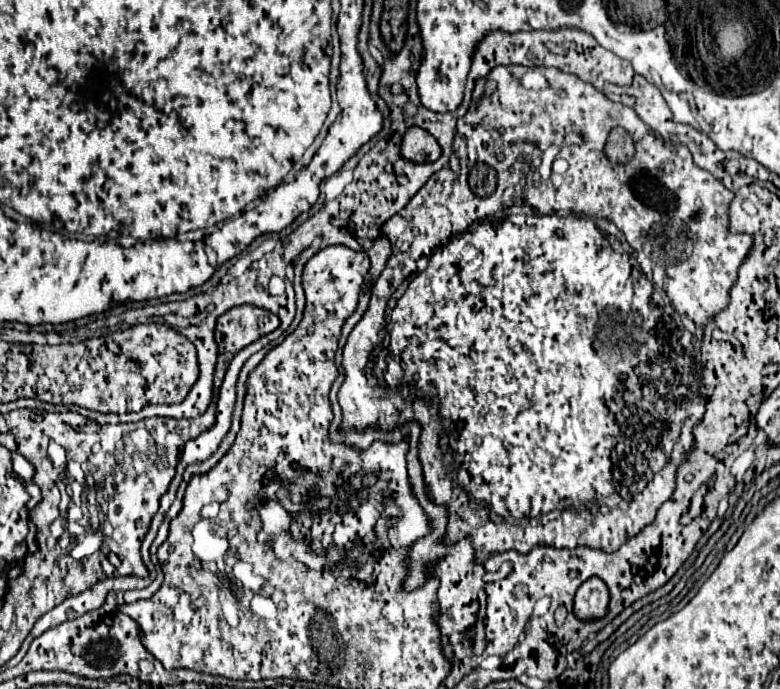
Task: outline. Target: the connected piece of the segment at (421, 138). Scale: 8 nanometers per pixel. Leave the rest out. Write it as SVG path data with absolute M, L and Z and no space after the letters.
M409 127L401 143L401 155L413 163L433 163L441 155L441 147L435 137L421 127Z

